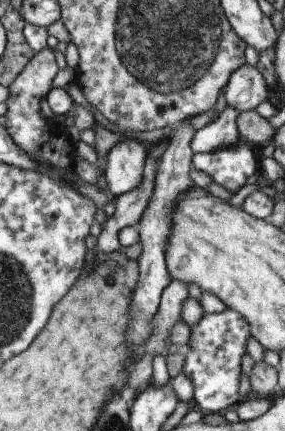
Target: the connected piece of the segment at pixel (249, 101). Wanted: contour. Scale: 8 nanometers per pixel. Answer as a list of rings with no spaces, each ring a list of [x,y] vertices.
[[[242,64],[234,70],[226,85],[223,87],[226,106],[238,110],[254,110],[266,100],[266,83],[256,68],[249,64]]]

